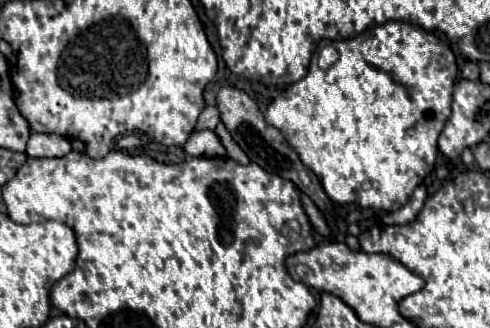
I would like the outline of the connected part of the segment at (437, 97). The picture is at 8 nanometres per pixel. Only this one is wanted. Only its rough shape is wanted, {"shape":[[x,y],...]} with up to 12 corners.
{"shape":[[383,23],[273,99],[331,201],[393,213],[433,171],[455,55]]}

